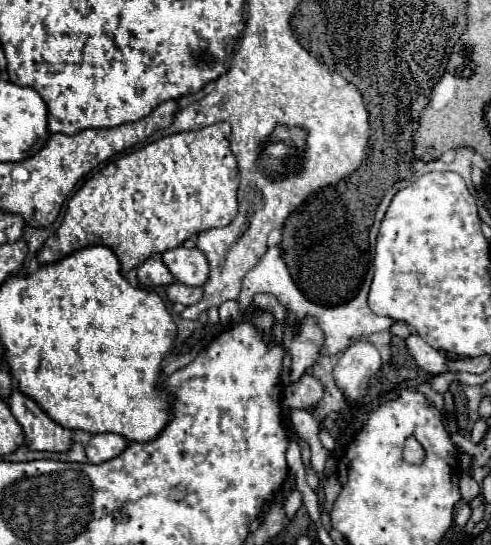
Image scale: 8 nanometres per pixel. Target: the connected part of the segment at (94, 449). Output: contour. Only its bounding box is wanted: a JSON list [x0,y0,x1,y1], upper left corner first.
[85,433,127,463]

